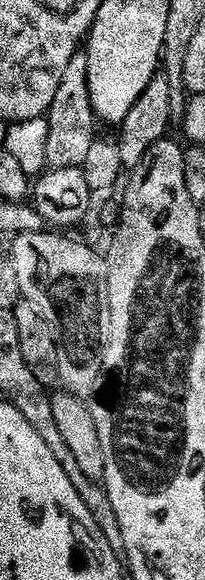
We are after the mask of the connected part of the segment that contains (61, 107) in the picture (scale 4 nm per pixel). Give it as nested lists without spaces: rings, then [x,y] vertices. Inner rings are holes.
[[[81,49],[74,57],[70,57],[70,65],[62,72],[62,81],[58,84],[58,94],[54,97],[54,105],[50,105],[46,120],[49,133],[46,138],[46,163],[49,168],[67,167],[81,168],[86,161],[86,153],[98,139],[96,126],[98,120],[96,110],[90,101],[88,88],[88,52]]]

